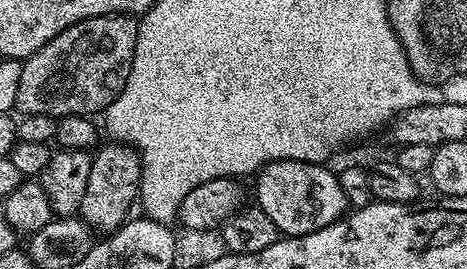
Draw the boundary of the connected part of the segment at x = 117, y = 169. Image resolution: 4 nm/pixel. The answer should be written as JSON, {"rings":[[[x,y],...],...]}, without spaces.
{"rings":[[[110,142],[107,145],[107,148],[99,147],[93,153],[92,174],[88,174],[84,202],[77,211],[77,215],[98,234],[115,232],[126,223],[131,215],[130,207],[133,204],[135,207],[142,187],[142,159],[138,157],[138,153],[129,144]]]}

